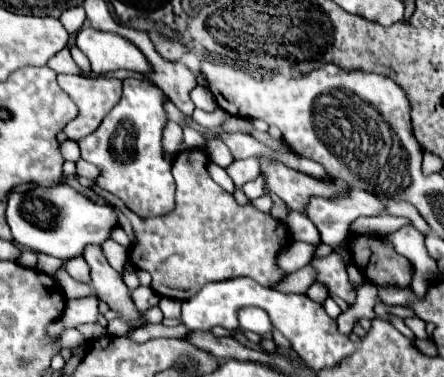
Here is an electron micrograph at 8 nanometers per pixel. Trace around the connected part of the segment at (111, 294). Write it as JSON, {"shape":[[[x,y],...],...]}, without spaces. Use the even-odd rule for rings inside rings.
{"shape":[[[89,244],[83,250],[83,258],[91,268],[91,288],[97,292],[99,300],[107,302],[111,310],[117,310],[123,320],[139,322],[141,312],[131,302],[129,290],[121,280],[121,272],[113,270],[97,244]]]}

